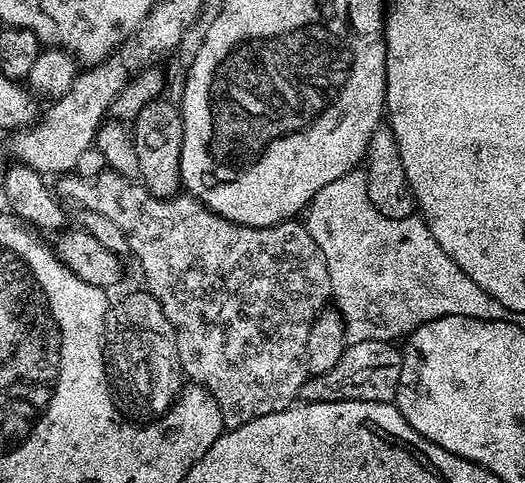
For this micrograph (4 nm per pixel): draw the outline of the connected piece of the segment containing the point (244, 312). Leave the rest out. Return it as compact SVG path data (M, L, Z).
M115 172L105 173L97 182L91 182L88 178L72 178L76 176L61 177L59 179L61 196L59 195L59 197L61 199L73 198L78 205L85 206L83 208L85 211L106 216L106 220L114 220L114 224L118 224L118 228L122 228L122 232L128 238L131 255L135 255L140 260L140 266L144 269L145 276L148 277L147 293L153 294L158 300L166 320L170 320L172 331L176 334L176 353L183 377L189 383L207 390L210 396L214 396L214 400L222 412L225 427L233 430L250 420L270 416L274 412L278 412L282 408L282 404L295 399L299 395L304 379L309 377L306 364L306 340L310 336L310 328L321 309L327 307L332 298L332 281L326 268L326 256L322 256L318 244L314 244L307 225L300 223L299 226L299 221L289 220L279 222L277 226L239 226L236 222L221 218L219 214L213 214L211 210L201 206L191 196L177 196L169 200L155 198L144 189L143 185L133 184L129 179L123 178Z

